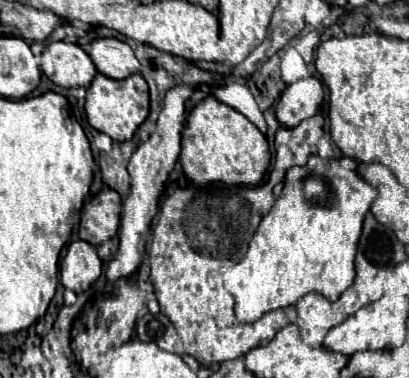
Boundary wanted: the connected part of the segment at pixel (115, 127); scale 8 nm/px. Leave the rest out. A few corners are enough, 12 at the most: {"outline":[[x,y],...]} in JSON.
{"outline":[[96,75],[88,123],[128,141],[150,113],[142,75]]}

